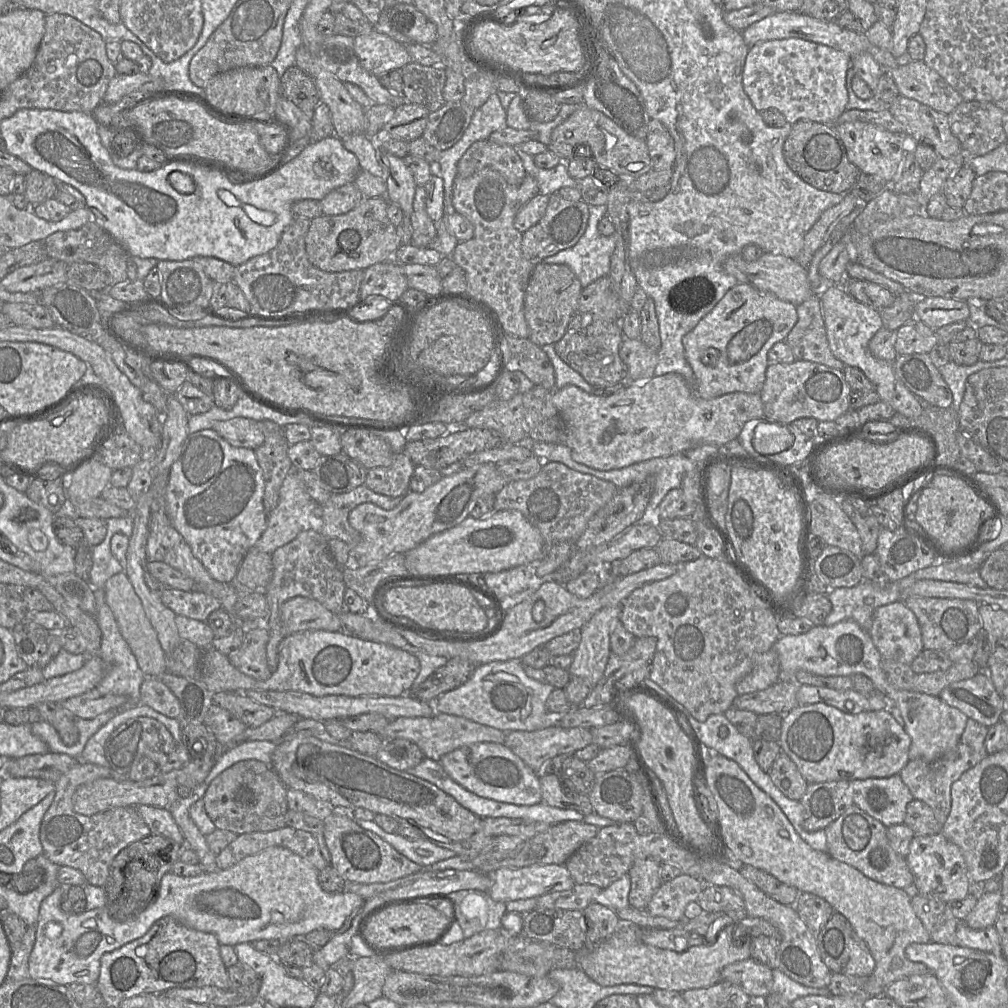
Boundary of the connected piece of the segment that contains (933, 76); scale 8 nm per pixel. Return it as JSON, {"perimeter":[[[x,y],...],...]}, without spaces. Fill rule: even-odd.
{"perimeter":[[[904,59],[898,67],[885,70],[885,73],[888,73],[893,78],[901,96],[914,99],[943,114],[950,114],[964,101],[962,96],[944,78],[923,61]]]}

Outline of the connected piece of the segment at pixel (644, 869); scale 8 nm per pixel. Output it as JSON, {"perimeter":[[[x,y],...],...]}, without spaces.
{"perimeter":[[[653,859],[637,860],[628,871],[631,882],[629,904],[638,910],[646,910],[654,893],[662,884],[660,863]]]}

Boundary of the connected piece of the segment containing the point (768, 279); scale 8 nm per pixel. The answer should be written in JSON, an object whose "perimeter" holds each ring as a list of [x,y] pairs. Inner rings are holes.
{"perimeter":[[[764,252],[757,260],[748,262],[741,254],[728,256],[722,263],[725,272],[734,276],[739,283],[752,285],[758,290],[774,294],[781,300],[798,306],[815,291],[809,279],[807,268],[801,266],[797,261],[783,255]]]}

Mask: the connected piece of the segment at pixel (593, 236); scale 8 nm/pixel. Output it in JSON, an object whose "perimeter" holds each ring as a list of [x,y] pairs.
{"perimeter":[[[590,205],[587,228],[579,241],[571,248],[544,258],[541,263],[567,265],[580,281],[582,288],[609,275],[615,240],[614,234],[603,236],[598,230],[599,221],[604,216],[607,216],[606,205]]]}

